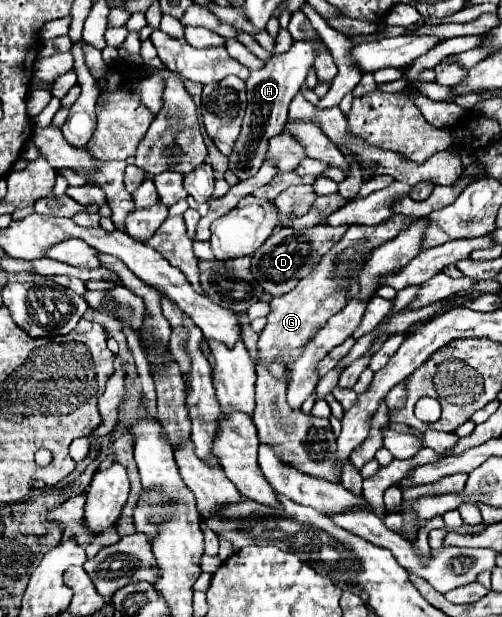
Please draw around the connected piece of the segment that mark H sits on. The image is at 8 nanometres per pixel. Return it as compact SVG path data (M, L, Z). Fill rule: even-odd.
M279 29L279 35L275 39L275 49L269 53L260 53L258 43L243 31L237 30L237 40L263 61L267 61L269 57L275 55L273 59L269 59L265 63L263 69L251 71L251 75L247 79L247 101L249 103L247 103L247 111L245 111L245 117L243 117L239 139L235 141L233 151L229 155L229 169L235 173L235 177L239 181L245 181L245 179L253 177L259 171L259 167L263 165L265 153L267 153L267 147L269 147L269 139L283 131L285 121L287 121L287 107L289 107L291 99L299 93L299 89L309 103L315 105L319 101L319 97L313 93L313 89L303 85L303 81L307 77L307 71L313 67L315 49L317 49L319 43L317 41L297 41L297 43L293 43L293 37L289 35L287 29ZM277 53L283 53L283 55L277 55Z

